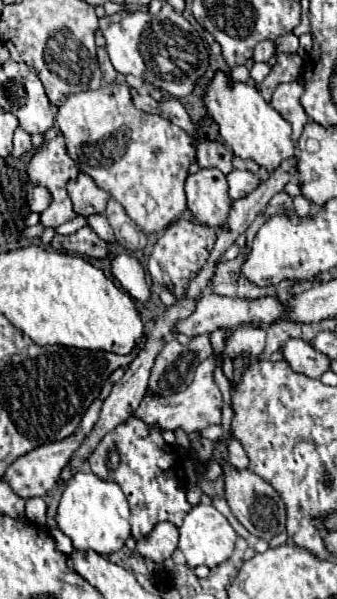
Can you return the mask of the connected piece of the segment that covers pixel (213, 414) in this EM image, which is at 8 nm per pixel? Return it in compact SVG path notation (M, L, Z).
M212 354L210 358L206 358L198 370L196 376L192 380L192 384L184 390L184 392L176 392L168 398L154 398L154 396L144 396L140 408L136 410L136 416L142 418L144 422L152 424L158 430L176 430L176 428L184 428L186 432L198 432L208 428L210 424L220 424L220 408L222 408L222 394L220 388L214 382L214 368L218 364L216 354Z

